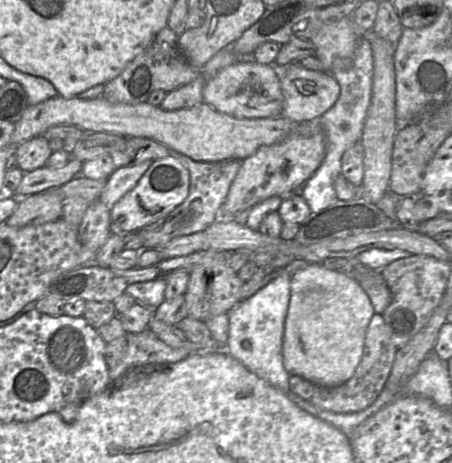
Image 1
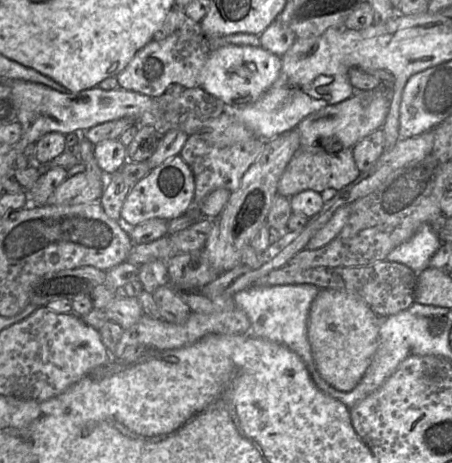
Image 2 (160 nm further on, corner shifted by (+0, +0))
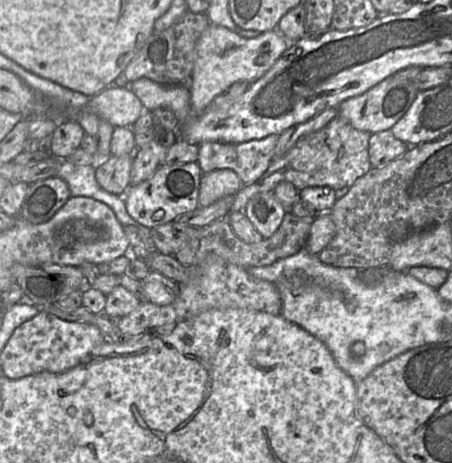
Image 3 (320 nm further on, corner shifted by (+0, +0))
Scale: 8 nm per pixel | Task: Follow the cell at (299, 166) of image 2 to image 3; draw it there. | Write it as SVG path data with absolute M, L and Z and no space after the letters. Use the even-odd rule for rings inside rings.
M340 117L334 118L322 129L298 140L284 155L274 159L257 181L242 186L235 194L232 211L243 211L255 194L272 191L282 181L291 182L299 191L313 186L328 186L334 190L350 187L372 167L368 152L370 135L369 132L355 129Z

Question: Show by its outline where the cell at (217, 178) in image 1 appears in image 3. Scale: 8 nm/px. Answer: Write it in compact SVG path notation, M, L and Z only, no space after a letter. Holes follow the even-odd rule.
M279 135L242 143L204 142L199 145L198 159L202 173L231 169L243 185L257 181L274 160Z

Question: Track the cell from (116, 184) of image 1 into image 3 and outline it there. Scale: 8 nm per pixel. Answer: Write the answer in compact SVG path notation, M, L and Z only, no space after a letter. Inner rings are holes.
M210 24L195 46L192 72L191 109L200 116L218 95L237 82L254 83L265 75L291 45L277 30L262 33L256 38L244 38L228 28Z

